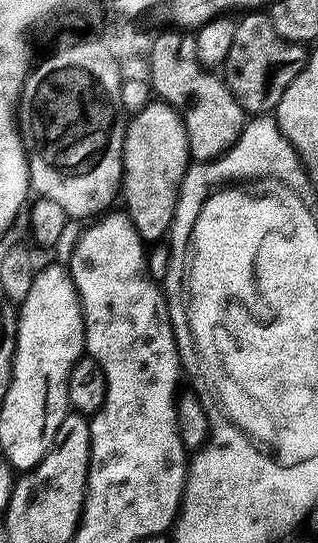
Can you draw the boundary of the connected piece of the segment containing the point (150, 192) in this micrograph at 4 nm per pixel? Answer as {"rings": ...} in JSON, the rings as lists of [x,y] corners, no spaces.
{"rings":[[[154,100],[148,106],[143,106],[135,115],[130,115],[123,135],[123,184],[121,187],[121,202],[124,202],[125,213],[131,223],[139,229],[144,243],[151,244],[158,238],[168,237],[171,222],[175,218],[175,205],[179,199],[179,186],[189,165],[187,148],[187,133],[183,121],[173,107],[162,100]]]}

